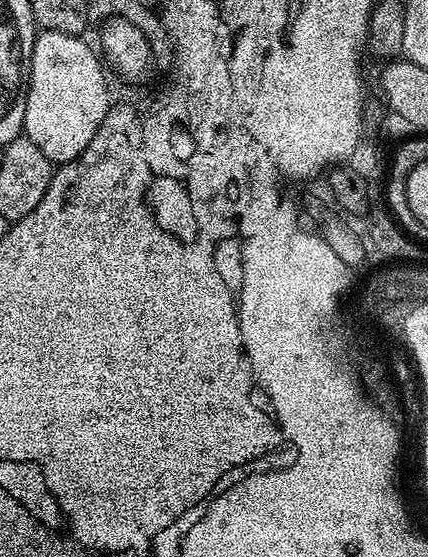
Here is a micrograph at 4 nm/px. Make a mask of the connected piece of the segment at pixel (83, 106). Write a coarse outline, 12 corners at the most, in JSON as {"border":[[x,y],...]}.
{"border":[[36,33],[23,134],[71,162],[113,105],[82,37]]}

